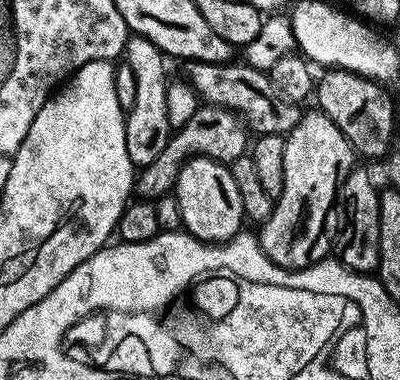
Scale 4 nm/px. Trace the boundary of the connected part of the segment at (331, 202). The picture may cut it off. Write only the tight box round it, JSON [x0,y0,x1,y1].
[259,109,355,271]

